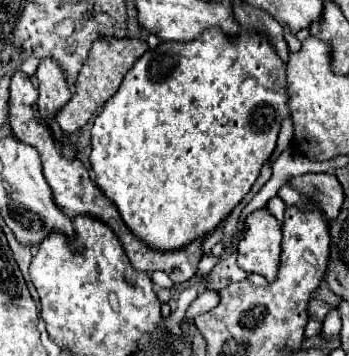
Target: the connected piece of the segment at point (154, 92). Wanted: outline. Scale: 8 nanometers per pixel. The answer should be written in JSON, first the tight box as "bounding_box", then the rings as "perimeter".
{"bounding_box":[89,28,289,252],"perimeter":[[[209,28],[199,38],[191,40],[191,42],[163,42],[155,50],[147,50],[131,66],[131,70],[125,74],[119,90],[113,94],[113,98],[109,98],[105,102],[103,110],[99,112],[99,116],[93,122],[89,162],[91,162],[93,172],[97,174],[95,176],[95,184],[99,186],[99,190],[109,200],[115,202],[115,206],[117,206],[117,210],[121,214],[121,220],[125,222],[125,226],[141,242],[145,242],[153,250],[171,250],[171,252],[181,250],[187,244],[191,244],[193,240],[209,236],[231,214],[231,210],[243,200],[243,196],[255,184],[261,166],[269,160],[269,156],[275,150],[275,142],[277,142],[277,134],[279,134],[279,128],[281,128],[281,120],[285,116],[289,116],[285,82],[283,82],[283,78],[271,78],[271,72],[273,70],[281,70],[281,68],[283,68],[283,62],[275,54],[275,50],[269,44],[269,40],[265,40],[263,36],[243,34],[241,32],[235,38],[229,38],[219,28]]]}

